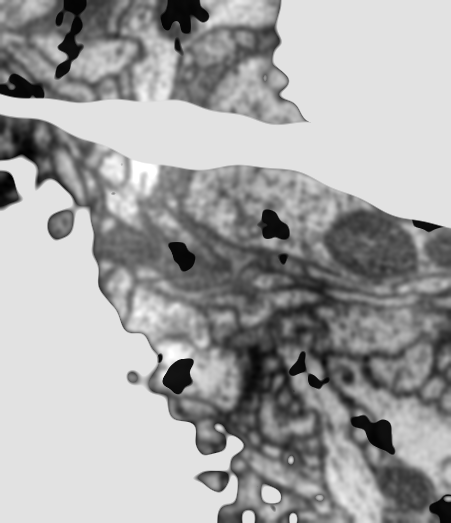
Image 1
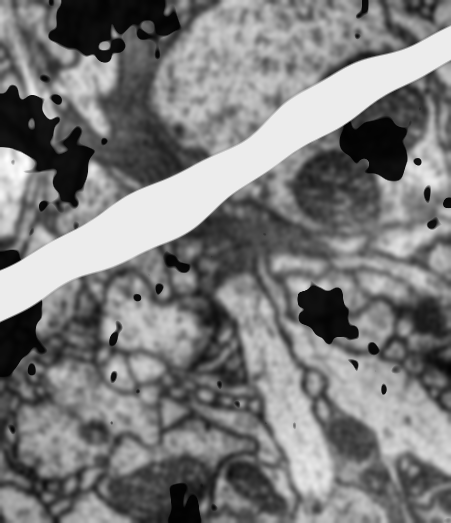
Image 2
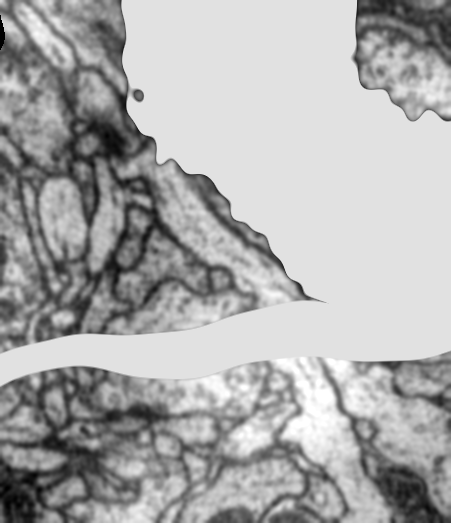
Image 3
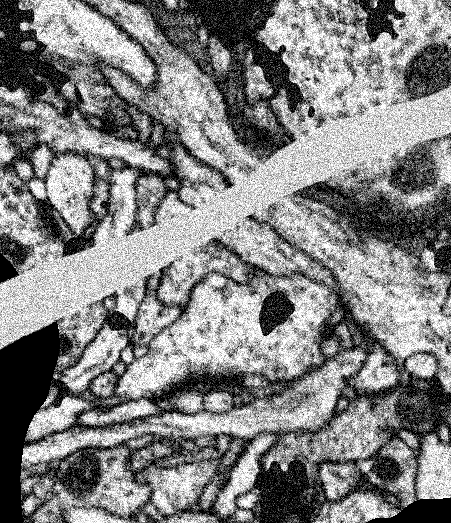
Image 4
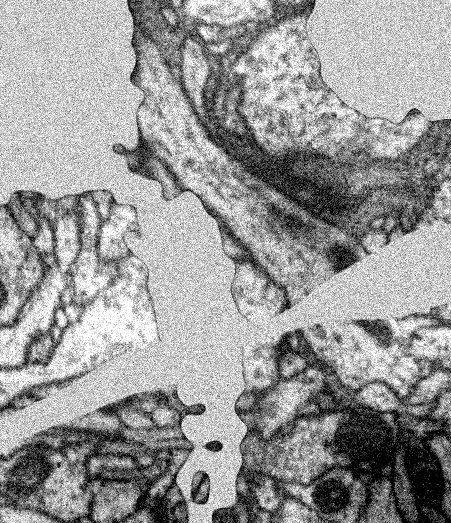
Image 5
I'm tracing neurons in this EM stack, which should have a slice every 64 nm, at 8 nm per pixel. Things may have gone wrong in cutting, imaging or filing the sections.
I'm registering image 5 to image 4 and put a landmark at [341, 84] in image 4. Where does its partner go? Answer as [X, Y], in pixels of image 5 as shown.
[316, 112]

